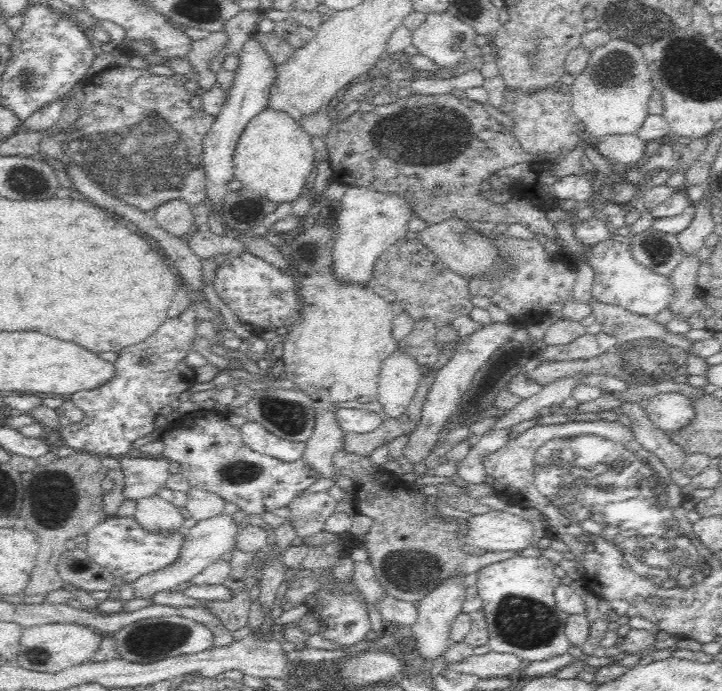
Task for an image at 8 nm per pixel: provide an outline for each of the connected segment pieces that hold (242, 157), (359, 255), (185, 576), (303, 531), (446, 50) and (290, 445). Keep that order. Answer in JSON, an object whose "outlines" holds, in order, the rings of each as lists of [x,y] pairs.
{"outlines":[[[[264,109],[250,119],[241,136],[234,154],[234,177],[242,183],[242,189],[250,190],[277,206],[301,198],[315,168],[317,154],[312,137],[303,127],[286,113]]],[[[350,185],[342,197],[342,207],[335,214],[336,234],[332,250],[332,275],[343,286],[374,285],[375,266],[379,256],[407,233],[412,216],[404,198],[394,194],[381,194],[362,186]]],[[[222,512],[222,514],[214,516],[211,519],[198,521],[195,526],[187,529],[187,537],[185,538],[179,559],[164,570],[141,576],[136,582],[132,583],[131,587],[134,589],[135,597],[146,598],[146,596],[152,596],[156,592],[174,590],[178,584],[188,582],[196,574],[204,572],[206,568],[220,559],[222,554],[240,551],[237,548],[238,543],[236,542],[240,524],[235,522],[234,518],[234,514]]],[[[304,491],[290,504],[289,520],[296,529],[297,536],[306,538],[318,534],[324,528],[329,516],[334,514],[337,501],[326,491],[308,493]]],[[[444,11],[427,15],[426,20],[416,30],[413,30],[411,39],[420,55],[431,58],[438,66],[453,67],[465,58],[464,53],[474,45],[474,38],[477,35],[473,26],[463,23],[448,11]]],[[[249,420],[239,428],[243,444],[252,451],[268,455],[272,459],[280,459],[292,462],[303,458],[306,444],[300,442],[286,441],[269,430],[265,426]]]]}

